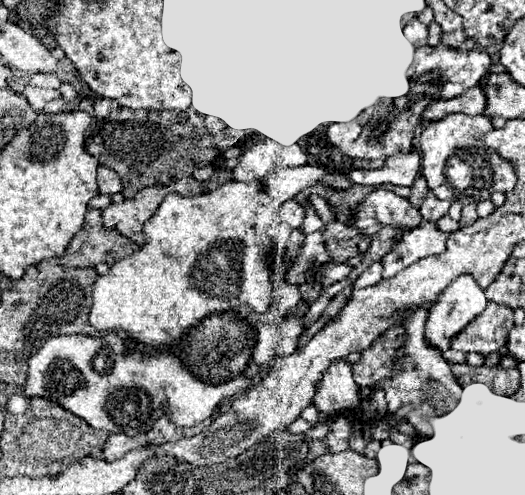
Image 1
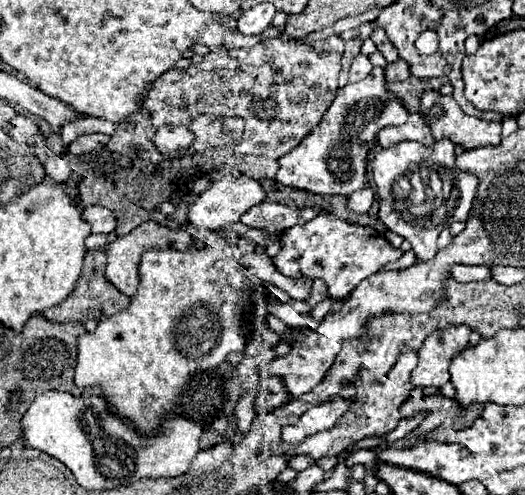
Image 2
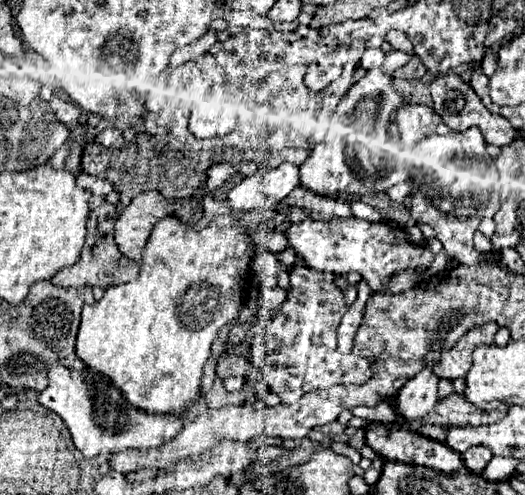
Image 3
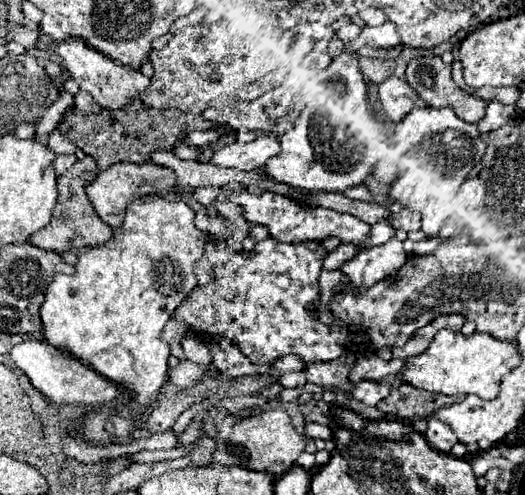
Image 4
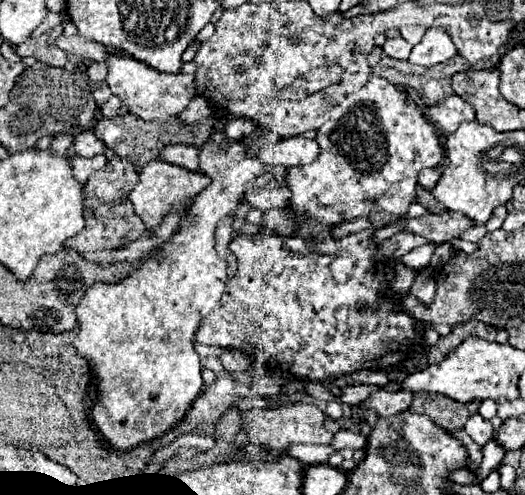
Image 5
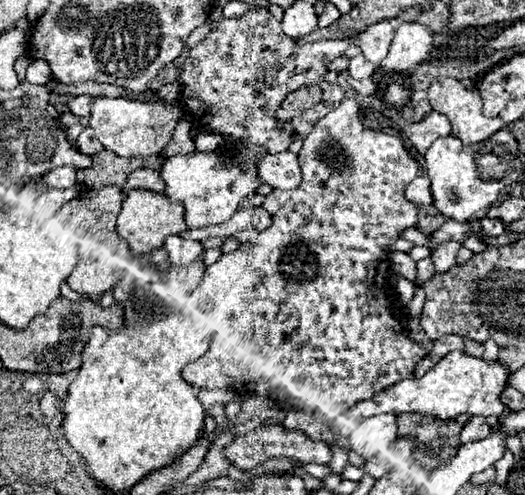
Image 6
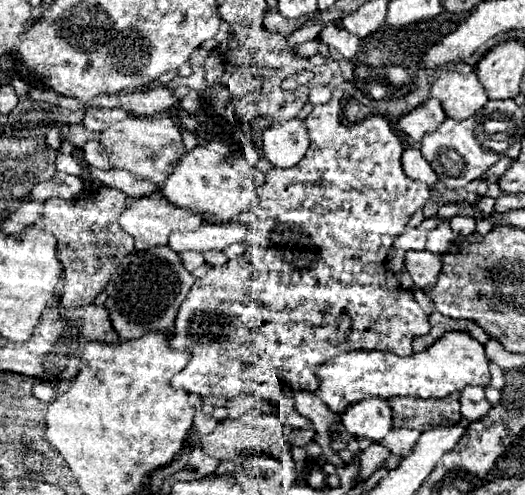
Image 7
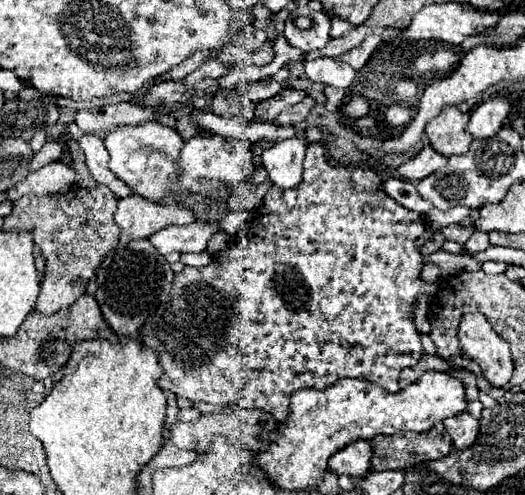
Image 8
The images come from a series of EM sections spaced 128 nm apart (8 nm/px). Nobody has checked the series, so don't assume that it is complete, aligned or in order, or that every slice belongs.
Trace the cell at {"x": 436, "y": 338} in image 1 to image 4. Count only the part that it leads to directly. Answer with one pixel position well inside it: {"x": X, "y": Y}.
{"x": 368, "y": 392}

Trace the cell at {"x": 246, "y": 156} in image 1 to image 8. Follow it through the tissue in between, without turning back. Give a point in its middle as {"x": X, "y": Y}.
{"x": 284, "y": 163}

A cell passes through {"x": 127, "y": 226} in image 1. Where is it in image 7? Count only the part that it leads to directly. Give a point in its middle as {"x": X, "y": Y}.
{"x": 150, "y": 221}

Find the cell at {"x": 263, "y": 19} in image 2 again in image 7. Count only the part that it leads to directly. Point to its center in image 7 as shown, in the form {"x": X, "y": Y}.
{"x": 298, "y": 0}

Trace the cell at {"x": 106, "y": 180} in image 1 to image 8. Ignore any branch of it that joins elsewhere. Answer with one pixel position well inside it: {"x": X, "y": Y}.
{"x": 57, "y": 178}

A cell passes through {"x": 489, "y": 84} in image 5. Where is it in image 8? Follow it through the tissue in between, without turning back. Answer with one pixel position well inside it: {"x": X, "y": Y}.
{"x": 447, "y": 136}

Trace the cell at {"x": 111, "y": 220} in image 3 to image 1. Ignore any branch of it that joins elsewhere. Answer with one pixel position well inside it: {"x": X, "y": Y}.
{"x": 103, "y": 244}

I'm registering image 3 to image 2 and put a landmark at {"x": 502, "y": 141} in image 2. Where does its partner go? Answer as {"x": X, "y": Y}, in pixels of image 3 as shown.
{"x": 522, "y": 135}

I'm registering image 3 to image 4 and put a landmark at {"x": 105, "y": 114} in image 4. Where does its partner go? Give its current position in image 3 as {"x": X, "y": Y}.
{"x": 127, "y": 151}

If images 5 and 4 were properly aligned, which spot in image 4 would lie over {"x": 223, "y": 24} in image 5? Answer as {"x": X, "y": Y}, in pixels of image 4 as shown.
{"x": 191, "y": 21}

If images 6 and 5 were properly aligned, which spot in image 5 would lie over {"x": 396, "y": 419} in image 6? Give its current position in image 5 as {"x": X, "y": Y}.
{"x": 403, "y": 404}

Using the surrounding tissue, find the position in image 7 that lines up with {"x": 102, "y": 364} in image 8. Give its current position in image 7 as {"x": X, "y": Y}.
{"x": 118, "y": 370}

